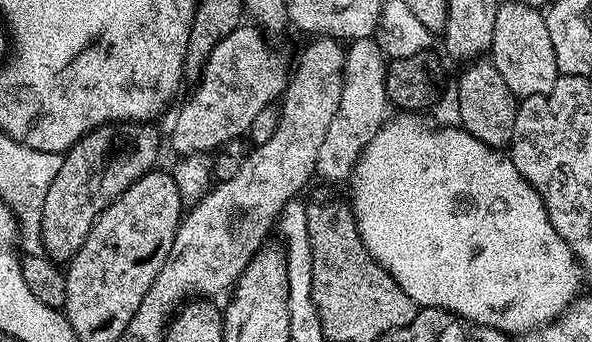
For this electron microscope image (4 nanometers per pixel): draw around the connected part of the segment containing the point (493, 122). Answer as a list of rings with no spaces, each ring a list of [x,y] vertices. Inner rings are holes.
[[[479,58],[469,61],[466,68],[458,76],[458,124],[472,138],[484,142],[484,146],[492,146],[499,150],[509,149],[514,141],[516,130],[516,114],[518,113],[519,97],[508,90],[508,82],[500,78],[500,70],[496,70],[494,61],[489,58]]]

